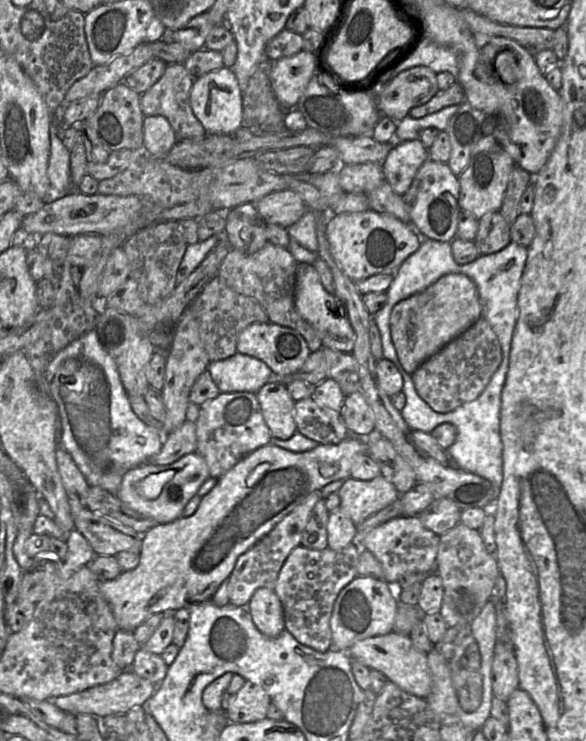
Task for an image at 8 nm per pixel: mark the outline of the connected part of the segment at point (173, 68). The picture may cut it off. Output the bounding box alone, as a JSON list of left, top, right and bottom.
[140,63,207,140]

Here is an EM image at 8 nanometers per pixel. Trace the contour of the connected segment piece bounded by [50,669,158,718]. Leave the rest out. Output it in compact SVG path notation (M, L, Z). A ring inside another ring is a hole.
M129 669L124 670L117 678L108 683L93 686L80 692L55 697L50 699L50 701L65 712L86 713L97 718L103 718L108 715L126 714L135 706L144 706L147 700L155 693L157 686Z

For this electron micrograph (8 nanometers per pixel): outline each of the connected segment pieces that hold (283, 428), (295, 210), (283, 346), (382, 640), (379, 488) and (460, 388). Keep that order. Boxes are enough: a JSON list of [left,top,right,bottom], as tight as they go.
[[256,381,295,439],[255,189,308,228],[237,323,311,375],[347,631,432,699],[337,475,401,525],[411,317,502,413]]

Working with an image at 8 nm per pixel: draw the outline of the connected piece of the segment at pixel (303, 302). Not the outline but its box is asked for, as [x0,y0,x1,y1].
[294,262,355,353]

